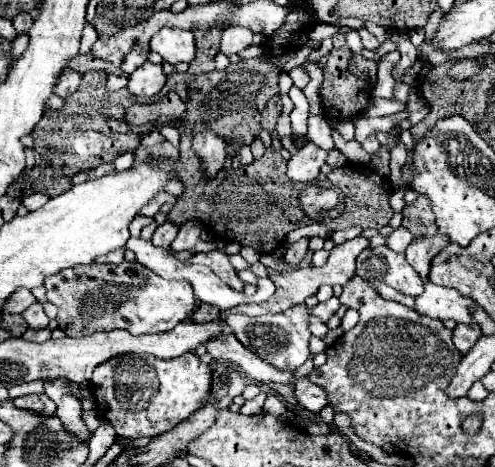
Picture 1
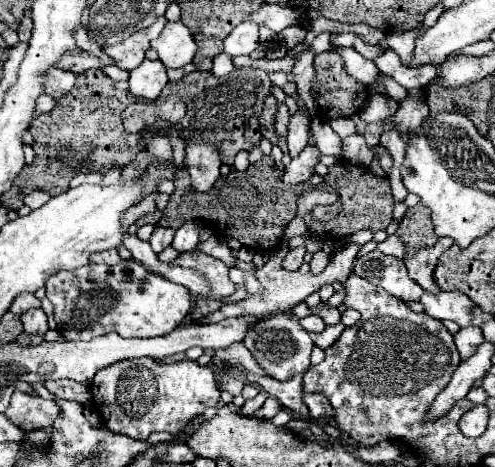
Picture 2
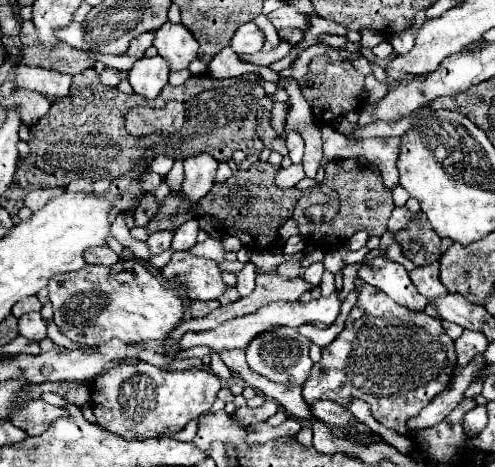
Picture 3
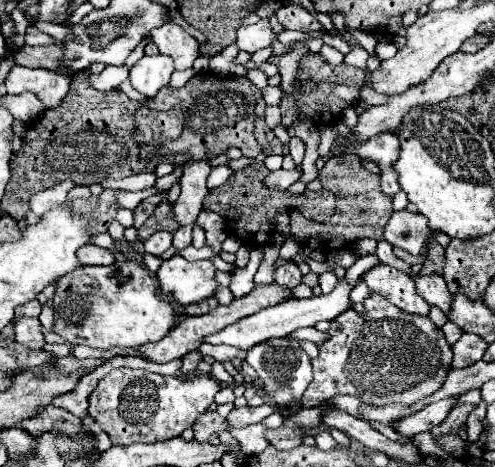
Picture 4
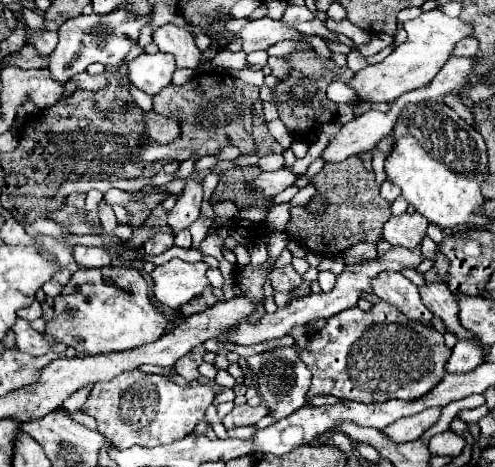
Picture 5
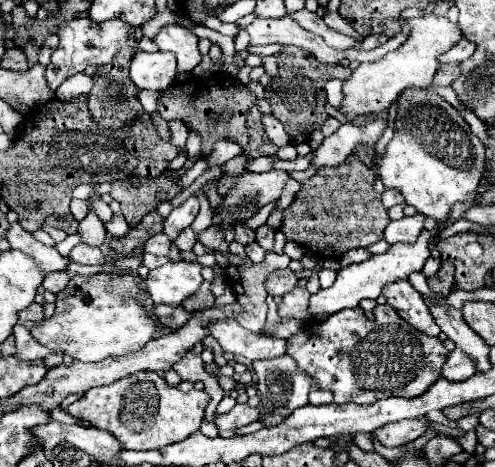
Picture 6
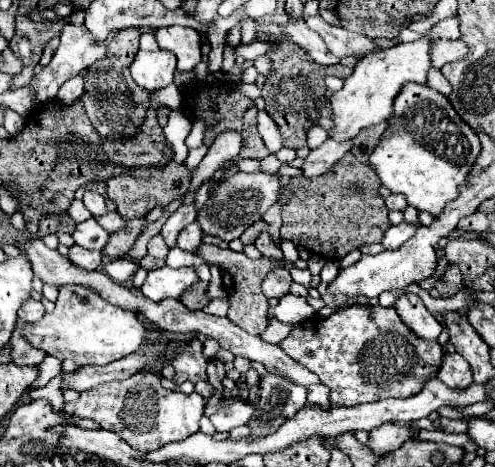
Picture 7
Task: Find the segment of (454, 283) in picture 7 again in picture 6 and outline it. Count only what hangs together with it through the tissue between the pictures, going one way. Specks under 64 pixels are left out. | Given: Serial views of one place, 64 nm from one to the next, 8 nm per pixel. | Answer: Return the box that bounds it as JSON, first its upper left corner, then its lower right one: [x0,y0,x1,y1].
[428,260,454,296]

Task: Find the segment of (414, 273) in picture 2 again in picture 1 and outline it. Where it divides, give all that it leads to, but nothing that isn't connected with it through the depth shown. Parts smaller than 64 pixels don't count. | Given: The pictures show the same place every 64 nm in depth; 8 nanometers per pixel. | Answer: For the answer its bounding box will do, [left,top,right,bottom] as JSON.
[406,234,448,282]

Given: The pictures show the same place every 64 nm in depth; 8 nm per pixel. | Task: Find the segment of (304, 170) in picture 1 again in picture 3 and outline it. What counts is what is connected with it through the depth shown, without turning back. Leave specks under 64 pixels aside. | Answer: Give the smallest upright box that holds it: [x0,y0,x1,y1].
[274,164,304,188]

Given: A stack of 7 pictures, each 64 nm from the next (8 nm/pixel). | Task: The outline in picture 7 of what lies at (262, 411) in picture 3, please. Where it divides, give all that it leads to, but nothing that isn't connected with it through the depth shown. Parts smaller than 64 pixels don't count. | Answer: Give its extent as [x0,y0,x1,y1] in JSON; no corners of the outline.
[210,400,254,432]

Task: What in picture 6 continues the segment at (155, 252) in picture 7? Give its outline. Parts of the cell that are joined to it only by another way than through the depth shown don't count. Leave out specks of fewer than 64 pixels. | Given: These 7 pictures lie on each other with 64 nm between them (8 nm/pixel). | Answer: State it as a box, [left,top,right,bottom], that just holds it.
[144,232,170,256]

